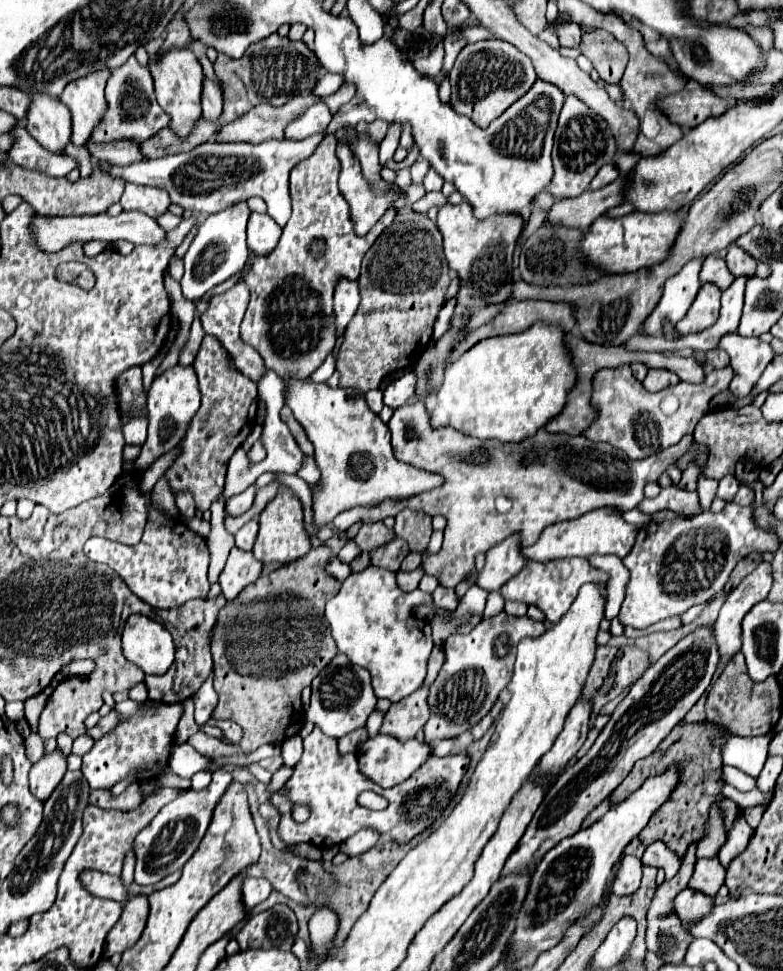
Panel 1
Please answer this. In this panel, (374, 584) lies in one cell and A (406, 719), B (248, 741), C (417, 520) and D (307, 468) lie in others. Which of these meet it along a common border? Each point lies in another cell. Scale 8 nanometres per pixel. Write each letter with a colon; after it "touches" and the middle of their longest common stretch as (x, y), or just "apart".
A: touches (407, 694)
B: touches (328, 621)
C: apart
D: apart

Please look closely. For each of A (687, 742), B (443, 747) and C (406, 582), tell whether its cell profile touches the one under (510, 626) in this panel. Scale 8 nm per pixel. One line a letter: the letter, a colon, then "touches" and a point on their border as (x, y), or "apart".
A: apart
B: touches (442, 739)
C: apart

